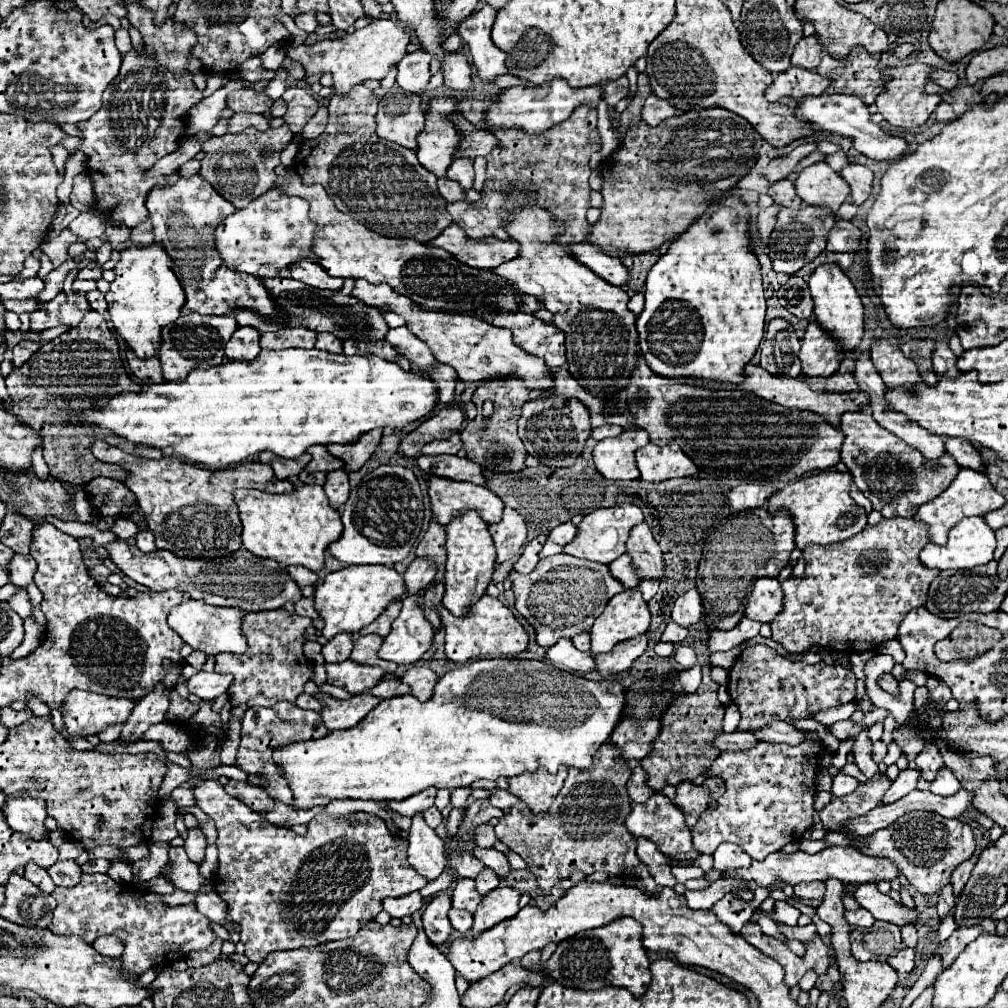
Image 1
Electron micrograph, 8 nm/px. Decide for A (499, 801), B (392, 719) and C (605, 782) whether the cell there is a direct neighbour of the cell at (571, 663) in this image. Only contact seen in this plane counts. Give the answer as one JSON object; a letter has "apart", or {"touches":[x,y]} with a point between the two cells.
{"A":"apart","B":{"touches":[561,668]},"C":"apart"}

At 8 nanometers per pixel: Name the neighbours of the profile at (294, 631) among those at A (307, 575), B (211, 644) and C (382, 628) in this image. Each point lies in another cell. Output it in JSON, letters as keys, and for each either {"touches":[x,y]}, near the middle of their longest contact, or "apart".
{"A":"apart","B":{"touches":[243,635]},"C":"apart"}

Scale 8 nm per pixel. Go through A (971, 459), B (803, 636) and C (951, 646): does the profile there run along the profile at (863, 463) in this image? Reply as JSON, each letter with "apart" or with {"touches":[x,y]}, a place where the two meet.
{"A":{"touches":[954,458]},"B":{"touches":[898,516]},"C":"apart"}

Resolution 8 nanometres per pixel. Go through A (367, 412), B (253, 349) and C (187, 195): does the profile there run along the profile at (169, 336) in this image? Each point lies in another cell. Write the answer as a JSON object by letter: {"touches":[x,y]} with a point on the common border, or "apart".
{"A":{"touches":[195,369]},"B":{"touches":[227,342]},"C":{"touches":[210,315]}}

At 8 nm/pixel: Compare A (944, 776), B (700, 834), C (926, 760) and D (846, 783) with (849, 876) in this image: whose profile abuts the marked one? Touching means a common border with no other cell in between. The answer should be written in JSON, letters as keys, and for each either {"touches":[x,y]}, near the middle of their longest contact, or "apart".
{"A":"apart","B":{"touches":[767,856]},"C":"apart","D":"apart"}

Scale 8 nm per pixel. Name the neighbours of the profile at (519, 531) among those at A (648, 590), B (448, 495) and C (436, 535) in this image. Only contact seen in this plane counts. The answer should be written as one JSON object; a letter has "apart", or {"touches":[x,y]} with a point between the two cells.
{"A":"apart","B":{"touches":[500,517]},"C":"apart"}

